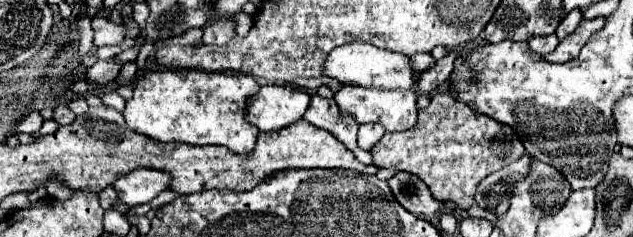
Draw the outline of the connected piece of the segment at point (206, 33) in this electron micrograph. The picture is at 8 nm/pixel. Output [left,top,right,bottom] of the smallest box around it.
[203,18,235,46]

